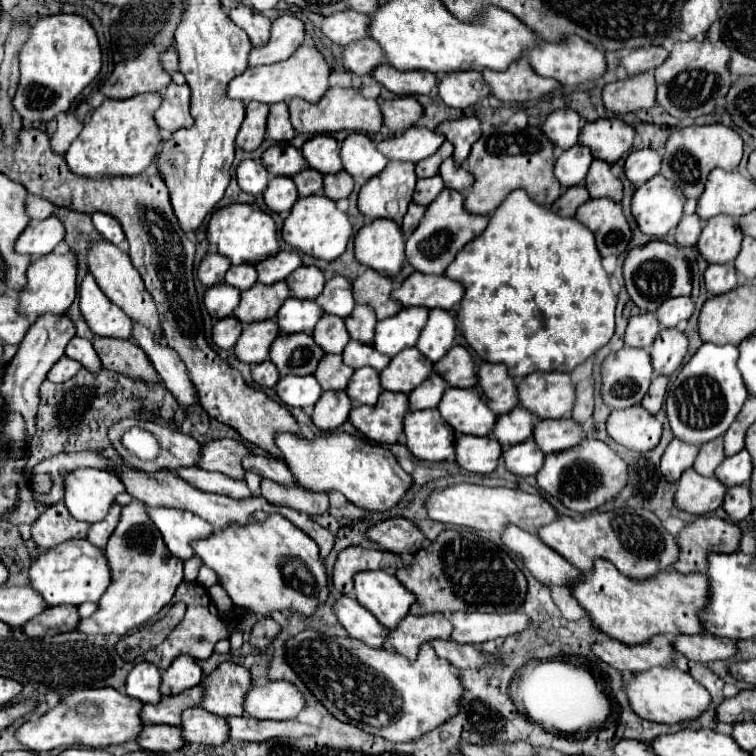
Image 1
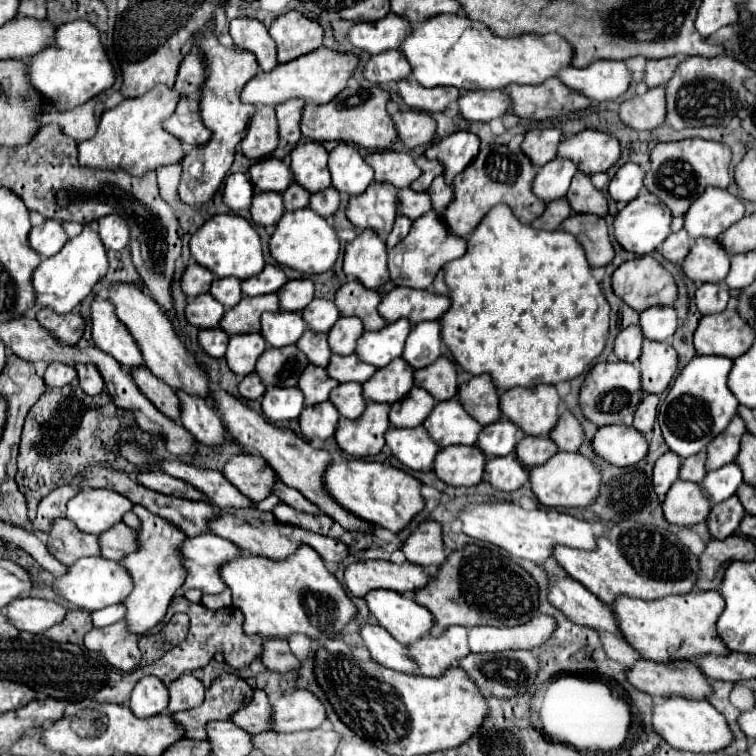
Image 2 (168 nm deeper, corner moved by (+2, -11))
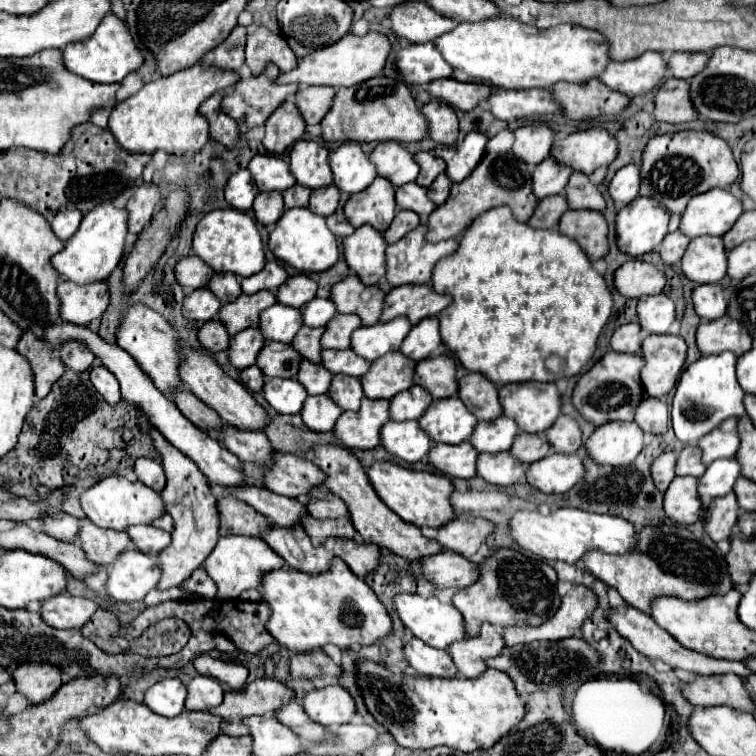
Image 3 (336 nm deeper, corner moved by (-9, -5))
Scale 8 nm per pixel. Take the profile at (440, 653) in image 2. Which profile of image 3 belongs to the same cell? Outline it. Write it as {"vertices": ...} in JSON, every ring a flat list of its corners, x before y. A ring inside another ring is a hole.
{"vertices":[[484,625,480,637,468,637,448,647,448,653,456,661,458,673,464,679,480,677,488,667,486,659,498,657,504,649,504,637,494,625]]}

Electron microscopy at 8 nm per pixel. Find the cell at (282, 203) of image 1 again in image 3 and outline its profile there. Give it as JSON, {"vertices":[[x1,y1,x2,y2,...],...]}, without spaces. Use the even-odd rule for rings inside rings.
{"vertices":[[268,191,268,193,258,193,254,199,254,217,258,223,262,225,270,225,276,223,280,219,280,215,284,213,284,205,282,205,282,197,278,191]]}

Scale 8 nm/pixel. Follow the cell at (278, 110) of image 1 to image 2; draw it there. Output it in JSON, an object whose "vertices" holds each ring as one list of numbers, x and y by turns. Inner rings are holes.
{"vertices":[[291,99,289,103,281,103,281,107,277,107,277,123,279,123,279,139,289,143,289,145,297,145,301,133,299,133,299,121,301,121,301,107,303,103,297,99]]}

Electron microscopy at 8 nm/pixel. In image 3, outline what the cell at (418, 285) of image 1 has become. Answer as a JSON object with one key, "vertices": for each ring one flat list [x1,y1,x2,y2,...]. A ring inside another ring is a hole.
{"vertices":[[400,285,386,295,380,321,404,315,412,325,416,325,424,317,436,317,450,303,452,297,436,293,430,285]]}

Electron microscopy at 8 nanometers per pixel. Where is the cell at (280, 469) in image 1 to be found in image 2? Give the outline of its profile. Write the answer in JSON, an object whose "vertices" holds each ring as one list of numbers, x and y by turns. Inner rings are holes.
{"vertices":[[277,481,273,487,271,487,271,493,275,493,283,503,287,503,289,507,295,507,299,511,309,511,309,513,319,513,319,507,315,507,313,503,309,503,297,489,293,487,287,487,285,483]]}

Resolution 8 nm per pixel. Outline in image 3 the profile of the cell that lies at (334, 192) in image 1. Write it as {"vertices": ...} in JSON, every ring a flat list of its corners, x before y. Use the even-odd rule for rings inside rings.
{"vertices":[[336,185,320,187,320,189,314,189,310,193,310,205,308,205,308,209,312,213,316,213,316,215,328,217,328,215,332,215,336,211,338,201,340,201,340,191,336,189]]}

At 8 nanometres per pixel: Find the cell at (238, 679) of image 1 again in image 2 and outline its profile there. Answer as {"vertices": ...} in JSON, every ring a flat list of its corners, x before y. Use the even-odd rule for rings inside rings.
{"vertices":[[253,689,253,697,229,717,237,727,247,733,269,731,269,701,261,689]]}

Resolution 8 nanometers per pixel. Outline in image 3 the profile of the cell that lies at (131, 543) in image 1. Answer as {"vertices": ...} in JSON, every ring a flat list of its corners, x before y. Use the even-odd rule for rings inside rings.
{"vertices":[[136,409,138,413,138,421,140,421,140,431,146,433,154,445,154,449,158,451,158,455,162,457,162,465,164,465,164,473,166,473,166,487,160,493,164,503,166,503,166,511,172,515,174,519,174,531,172,531,172,543,170,547,166,547,160,553,160,569,162,569,162,579,158,583,158,589,170,589,170,587,178,587,184,579,188,579,192,575,194,569,198,569,208,553,212,553,212,549,218,543,218,527,220,527,220,517,218,517,218,499,214,497,214,493,210,491,210,485,206,481,206,477,202,475,202,471,196,467,194,461,190,461,186,455,182,455,174,445,170,445,166,441,166,437,154,429,154,425,148,421,148,417]]}

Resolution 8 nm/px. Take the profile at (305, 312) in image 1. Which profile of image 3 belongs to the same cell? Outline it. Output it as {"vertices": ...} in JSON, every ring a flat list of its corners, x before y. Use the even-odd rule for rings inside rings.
{"vertices":[[276,303,268,309,264,309,264,313,260,313,260,325,258,327,260,327,266,341,290,343,302,325,304,323,302,323,298,309]]}

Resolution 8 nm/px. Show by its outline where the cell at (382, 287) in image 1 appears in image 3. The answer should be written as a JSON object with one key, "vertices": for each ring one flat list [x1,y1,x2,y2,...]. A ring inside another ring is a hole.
{"vertices":[[348,275,330,289,330,299,338,313,356,313,362,325,376,325,382,313,384,293,378,287,366,287,356,275]]}

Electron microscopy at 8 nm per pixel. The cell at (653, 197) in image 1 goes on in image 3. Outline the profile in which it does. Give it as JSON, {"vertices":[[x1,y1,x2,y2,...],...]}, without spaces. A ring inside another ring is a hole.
{"vertices":[[636,197,616,215,618,249,630,257,654,251,668,233,668,211,650,197]]}

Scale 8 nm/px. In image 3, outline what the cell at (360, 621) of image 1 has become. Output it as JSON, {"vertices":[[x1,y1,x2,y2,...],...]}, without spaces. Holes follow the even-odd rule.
{"vertices":[[410,639,406,643,404,651,406,651,408,663,422,675,448,679,458,673,452,657,448,657,448,651,424,645,424,641,420,641,420,639]]}

